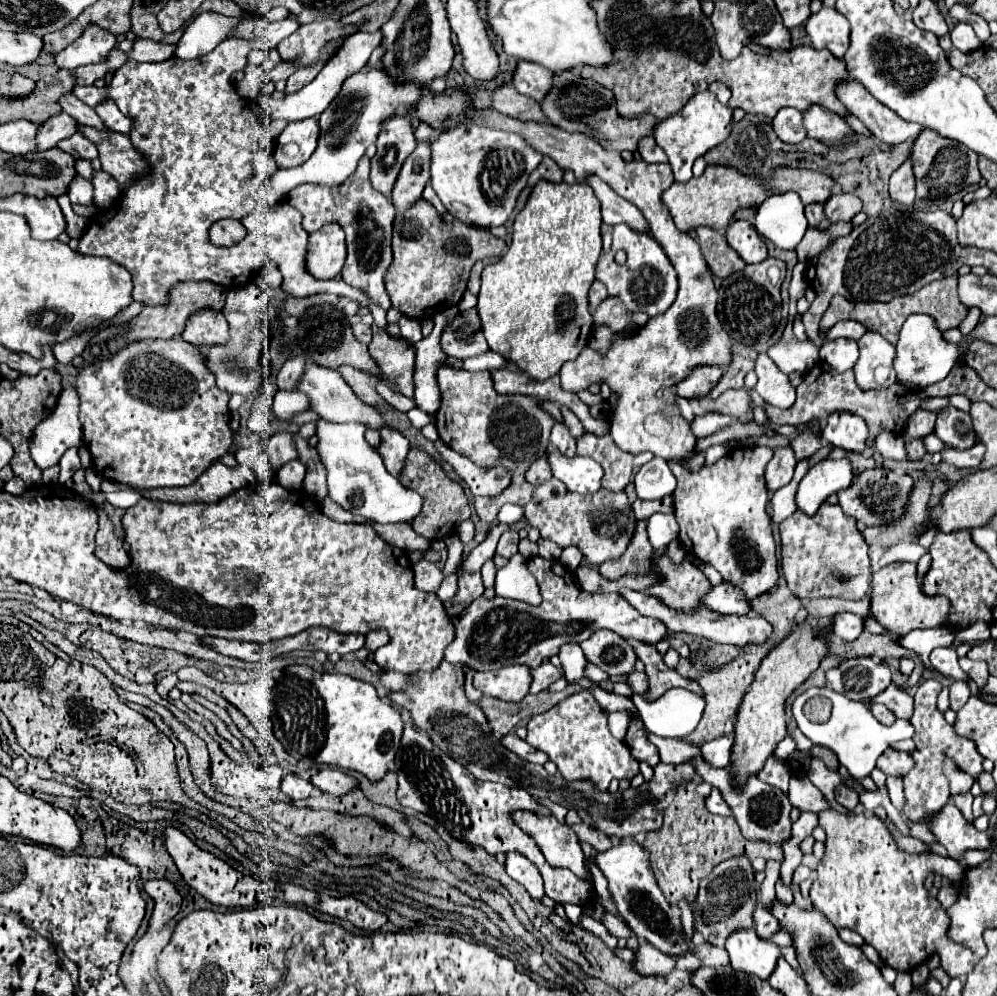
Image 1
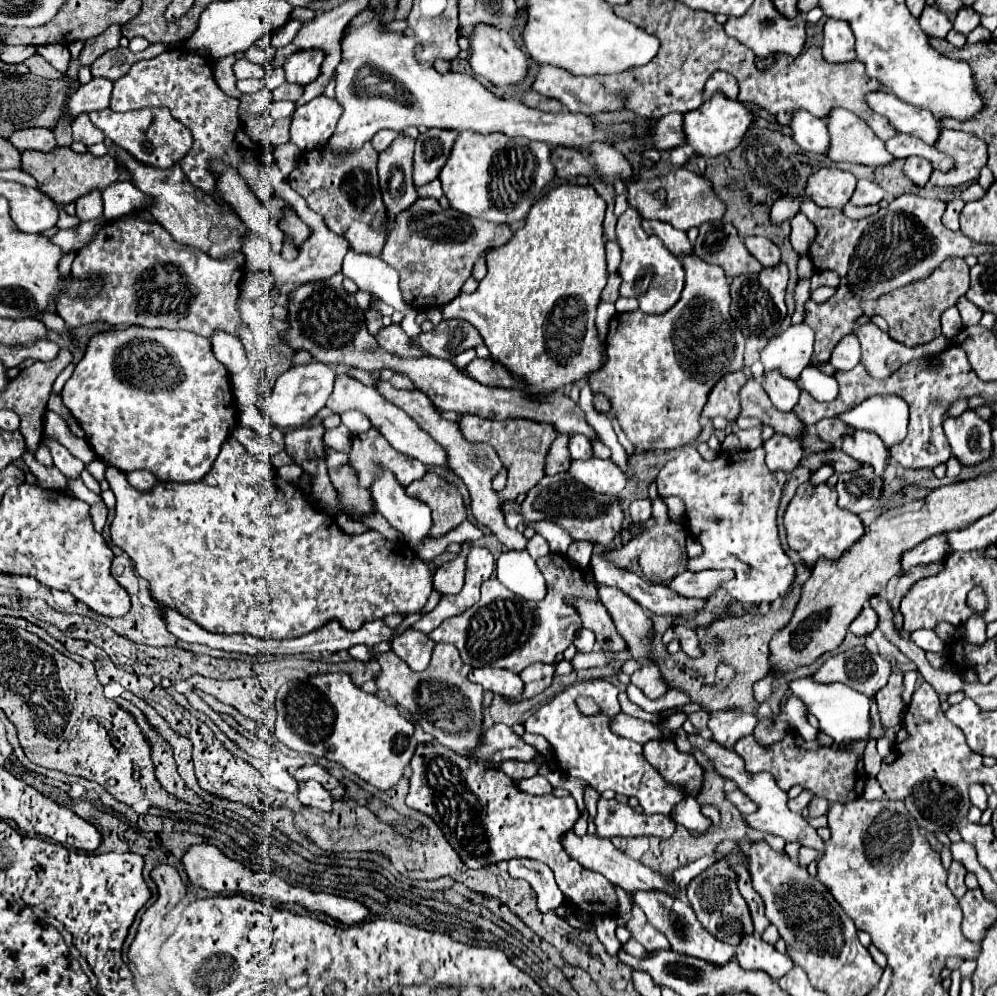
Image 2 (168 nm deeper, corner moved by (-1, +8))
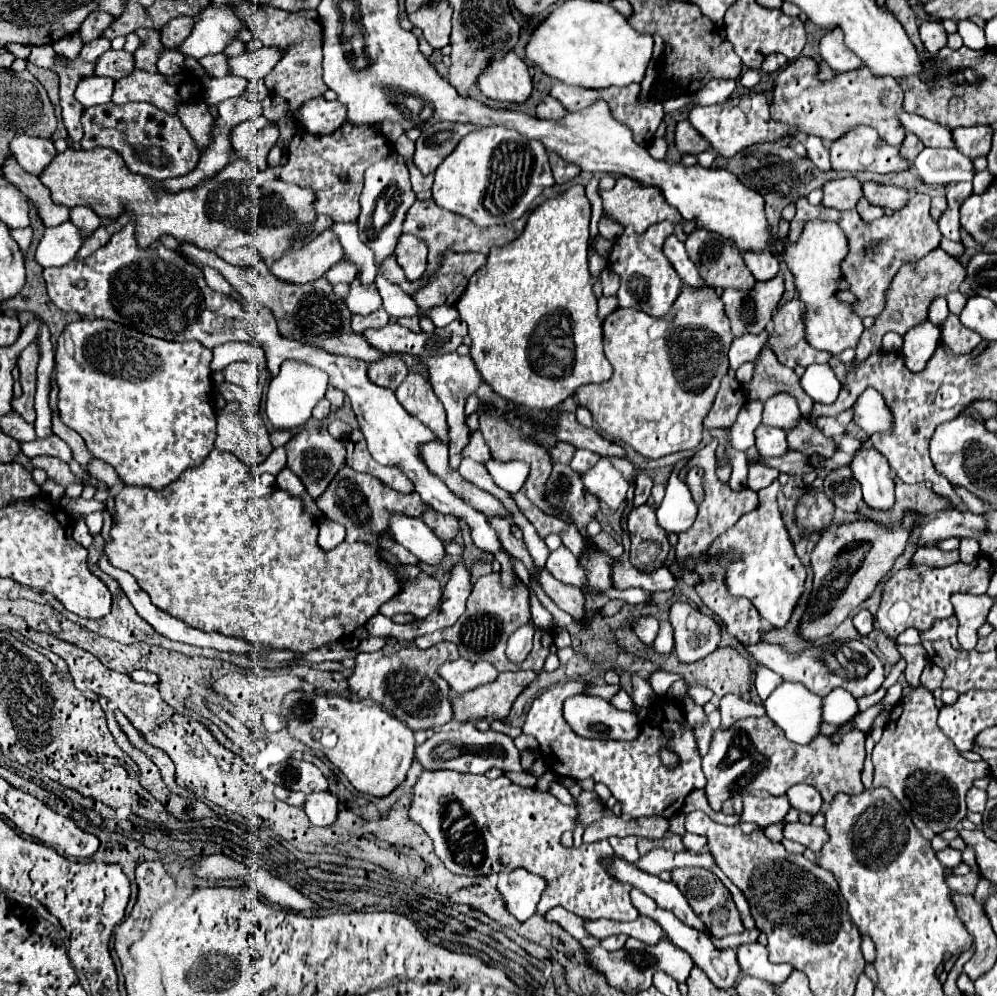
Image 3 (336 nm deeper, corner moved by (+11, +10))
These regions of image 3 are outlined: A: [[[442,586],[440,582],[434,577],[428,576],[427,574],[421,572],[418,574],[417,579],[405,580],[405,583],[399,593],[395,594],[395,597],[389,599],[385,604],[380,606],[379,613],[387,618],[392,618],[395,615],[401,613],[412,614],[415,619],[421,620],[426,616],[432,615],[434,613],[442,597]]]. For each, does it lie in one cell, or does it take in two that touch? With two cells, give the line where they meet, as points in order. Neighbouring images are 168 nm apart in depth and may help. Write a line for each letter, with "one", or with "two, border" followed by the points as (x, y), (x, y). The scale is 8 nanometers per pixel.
A: one

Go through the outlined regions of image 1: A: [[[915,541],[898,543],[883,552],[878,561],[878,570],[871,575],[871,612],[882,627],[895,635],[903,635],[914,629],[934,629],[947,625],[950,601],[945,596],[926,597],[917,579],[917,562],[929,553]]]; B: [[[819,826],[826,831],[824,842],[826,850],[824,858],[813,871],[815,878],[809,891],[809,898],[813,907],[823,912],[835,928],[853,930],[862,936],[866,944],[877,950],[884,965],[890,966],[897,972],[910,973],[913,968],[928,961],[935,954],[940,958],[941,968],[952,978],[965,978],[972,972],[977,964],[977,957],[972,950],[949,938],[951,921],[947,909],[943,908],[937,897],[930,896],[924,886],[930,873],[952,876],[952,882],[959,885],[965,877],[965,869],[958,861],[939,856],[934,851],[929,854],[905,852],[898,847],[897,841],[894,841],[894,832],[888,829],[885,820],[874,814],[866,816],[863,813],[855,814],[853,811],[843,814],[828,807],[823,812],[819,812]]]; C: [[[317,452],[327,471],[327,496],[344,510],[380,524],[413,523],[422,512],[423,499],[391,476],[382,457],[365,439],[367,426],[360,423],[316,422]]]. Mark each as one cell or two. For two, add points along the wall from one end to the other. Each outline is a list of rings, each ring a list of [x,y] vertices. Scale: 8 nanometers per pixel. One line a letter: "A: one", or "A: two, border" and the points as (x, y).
A: two, border (916, 564), (910, 561), (892, 561), (879, 567)
B: one
C: one

